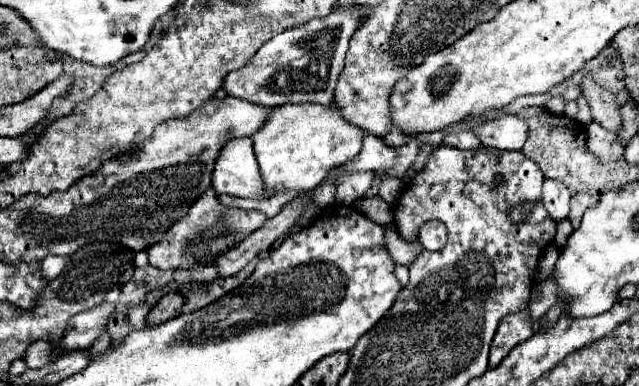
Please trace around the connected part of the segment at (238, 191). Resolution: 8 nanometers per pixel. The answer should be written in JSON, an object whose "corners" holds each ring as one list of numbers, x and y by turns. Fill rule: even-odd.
{"corners":[[251,137,231,139,219,153,213,171,213,187,221,195,265,199,259,163,253,153]]}

